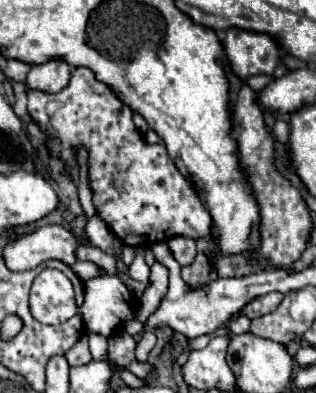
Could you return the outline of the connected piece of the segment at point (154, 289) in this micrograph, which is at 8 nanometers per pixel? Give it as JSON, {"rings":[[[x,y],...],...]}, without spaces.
{"rings":[[[156,262],[152,266],[152,272],[150,272],[148,288],[144,290],[144,294],[136,306],[136,320],[138,322],[146,324],[146,320],[158,310],[166,290],[168,290],[168,268],[162,266],[160,262]]]}

